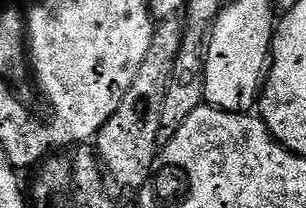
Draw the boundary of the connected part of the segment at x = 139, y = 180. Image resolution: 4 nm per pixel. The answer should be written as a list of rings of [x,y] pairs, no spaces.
[[[177,19],[162,21],[154,28],[151,47],[147,47],[147,55],[143,58],[143,64],[139,66],[139,72],[135,74],[135,83],[131,83],[127,95],[123,95],[123,103],[119,103],[115,115],[111,115],[111,119],[107,119],[107,123],[103,123],[103,127],[97,132],[95,138],[96,160],[98,162],[101,160],[105,164],[106,171],[109,172],[110,179],[125,189],[140,191],[153,173],[153,165],[159,156],[157,140],[163,119],[163,99],[167,99],[167,83],[171,79],[175,55],[179,55],[182,32],[182,22]]]

